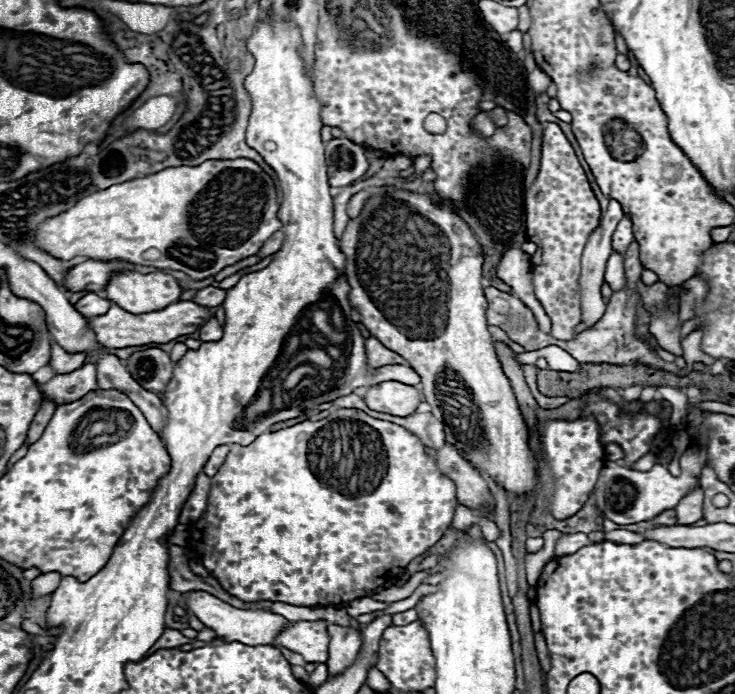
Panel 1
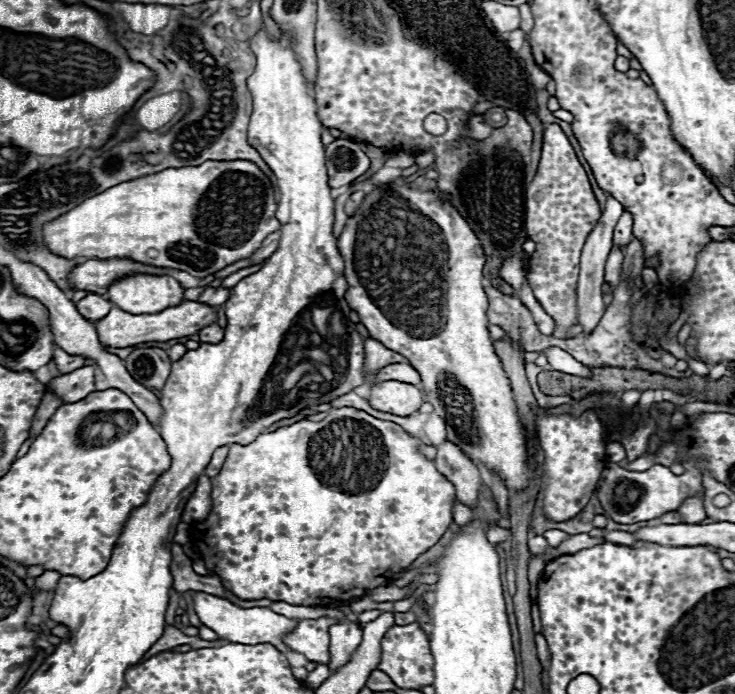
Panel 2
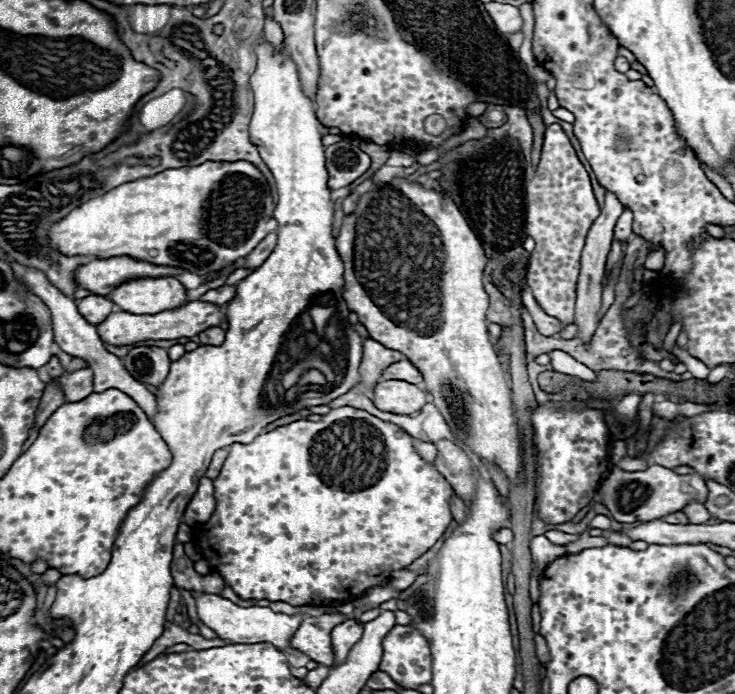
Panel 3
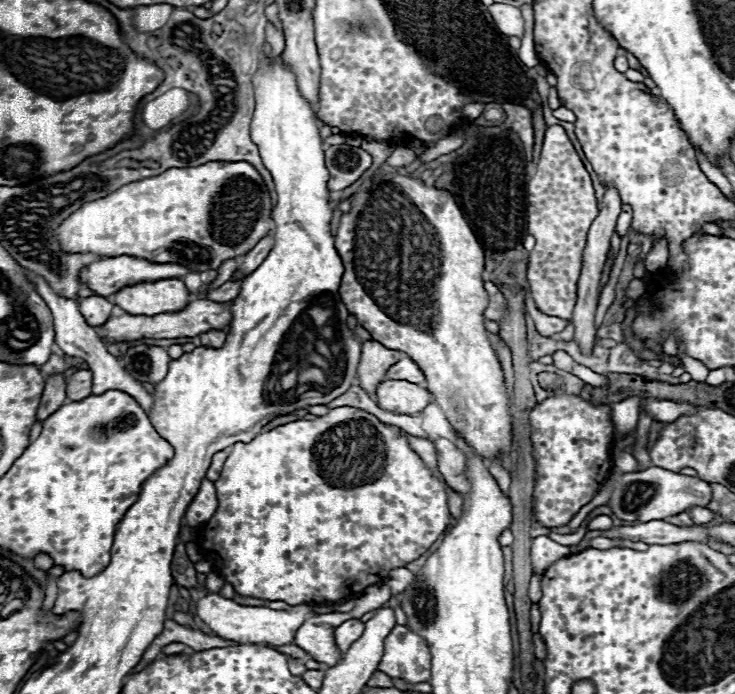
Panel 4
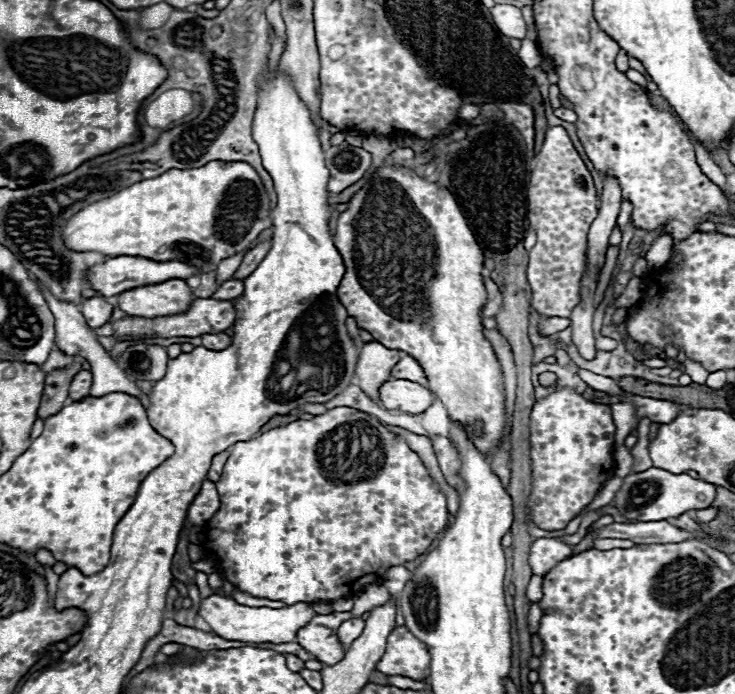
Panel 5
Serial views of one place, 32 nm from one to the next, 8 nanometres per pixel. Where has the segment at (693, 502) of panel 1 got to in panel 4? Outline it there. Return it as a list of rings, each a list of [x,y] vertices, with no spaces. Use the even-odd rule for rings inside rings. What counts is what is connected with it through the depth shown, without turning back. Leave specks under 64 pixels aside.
[[[702,506],[688,508],[688,514],[690,514],[690,518],[692,518],[694,524],[706,524],[706,522],[710,522],[714,518],[714,514],[708,508],[702,508]]]

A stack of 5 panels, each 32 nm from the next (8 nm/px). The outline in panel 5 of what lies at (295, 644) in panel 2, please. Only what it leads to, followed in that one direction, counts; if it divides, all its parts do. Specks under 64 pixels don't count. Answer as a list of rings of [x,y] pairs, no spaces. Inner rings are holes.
[[[332,612],[332,614],[318,614],[306,626],[302,626],[296,634],[296,642],[316,660],[322,664],[336,664],[344,658],[344,648],[340,648],[336,628],[348,618],[361,617],[360,614],[350,612]]]

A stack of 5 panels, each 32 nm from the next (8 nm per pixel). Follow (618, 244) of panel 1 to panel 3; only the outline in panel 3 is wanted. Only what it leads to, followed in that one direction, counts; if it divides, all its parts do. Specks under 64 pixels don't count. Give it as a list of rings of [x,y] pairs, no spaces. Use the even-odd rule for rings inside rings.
[[[626,208],[624,214],[618,218],[618,224],[616,224],[616,230],[614,230],[614,238],[618,242],[626,242],[632,234],[632,212]]]

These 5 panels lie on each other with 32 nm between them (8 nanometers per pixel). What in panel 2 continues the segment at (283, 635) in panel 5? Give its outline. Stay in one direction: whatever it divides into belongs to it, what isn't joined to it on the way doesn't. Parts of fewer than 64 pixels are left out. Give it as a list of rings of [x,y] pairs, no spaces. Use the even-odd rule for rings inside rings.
[[[194,592],[192,594],[192,606],[194,606],[200,622],[204,626],[212,628],[218,634],[218,638],[240,640],[240,644],[274,644],[282,652],[288,650],[282,644],[282,636],[298,624],[298,620],[290,620],[282,614],[272,612],[270,608],[238,608],[228,600],[222,600],[218,596],[212,596],[206,592]]]

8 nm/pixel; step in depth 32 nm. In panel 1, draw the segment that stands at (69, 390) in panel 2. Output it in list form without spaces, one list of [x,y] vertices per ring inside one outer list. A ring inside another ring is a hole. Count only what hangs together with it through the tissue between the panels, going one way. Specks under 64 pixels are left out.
[[[86,364],[68,374],[56,374],[44,384],[38,384],[42,398],[54,404],[66,404],[68,400],[78,400],[80,396],[98,388],[96,382],[96,366]]]

